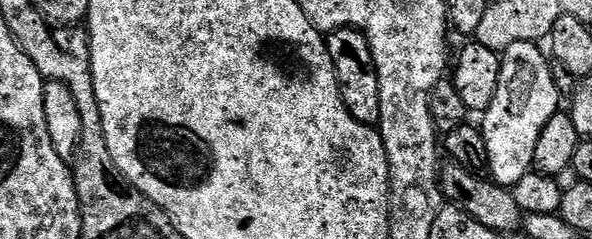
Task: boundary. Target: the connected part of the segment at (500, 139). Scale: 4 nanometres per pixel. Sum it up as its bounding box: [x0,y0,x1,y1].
[480,42,559,188]

